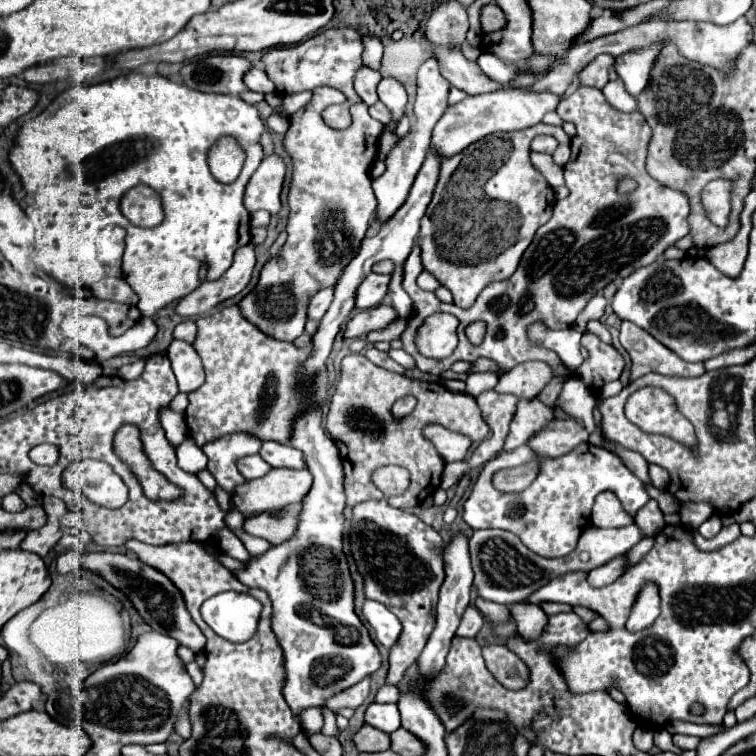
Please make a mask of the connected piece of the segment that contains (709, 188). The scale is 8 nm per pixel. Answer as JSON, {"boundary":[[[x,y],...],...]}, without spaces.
{"boundary":[[[725,180],[709,182],[701,194],[703,194],[701,204],[705,208],[707,218],[715,226],[725,226],[727,216],[729,216],[729,182],[725,182]]]}

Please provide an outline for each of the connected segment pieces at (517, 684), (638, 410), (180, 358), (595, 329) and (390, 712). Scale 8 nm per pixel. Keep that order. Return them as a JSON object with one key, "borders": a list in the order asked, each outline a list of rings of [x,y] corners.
{"borders":[[[[485,644],[483,646],[483,658],[485,658],[485,664],[487,664],[489,672],[505,688],[519,690],[519,688],[523,688],[527,684],[527,680],[529,680],[527,668],[505,646],[501,646],[501,644]]],[[[641,388],[629,396],[625,416],[645,432],[673,438],[683,446],[695,446],[697,436],[693,424],[681,416],[673,398],[661,388]]],[[[173,340],[167,348],[167,356],[171,360],[181,392],[189,394],[205,382],[202,361],[192,344],[182,340]]],[[[591,320],[589,324],[587,324],[587,332],[591,332],[591,334],[595,334],[601,342],[605,342],[605,344],[613,344],[611,342],[611,334],[609,334],[609,330],[605,328],[605,324],[601,324],[601,322],[597,322],[597,320]]],[[[369,704],[365,710],[365,724],[381,728],[387,734],[395,732],[401,726],[397,704]]]]}

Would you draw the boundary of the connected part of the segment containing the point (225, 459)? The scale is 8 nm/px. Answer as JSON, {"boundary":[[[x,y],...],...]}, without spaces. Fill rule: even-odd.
{"boundary":[[[235,432],[231,436],[221,436],[219,440],[211,440],[201,450],[209,458],[209,472],[215,476],[217,484],[225,488],[229,494],[233,494],[233,488],[245,478],[237,472],[235,462],[241,456],[257,454],[261,448],[261,440],[253,434]]]}

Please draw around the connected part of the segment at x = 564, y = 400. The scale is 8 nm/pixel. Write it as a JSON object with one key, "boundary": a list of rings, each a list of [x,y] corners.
{"boundary":[[[571,378],[563,384],[563,390],[557,398],[557,408],[561,408],[567,416],[579,420],[589,432],[595,430],[595,424],[593,424],[595,406],[597,406],[595,394],[591,394],[577,378]]]}

